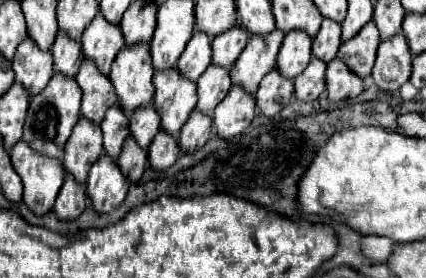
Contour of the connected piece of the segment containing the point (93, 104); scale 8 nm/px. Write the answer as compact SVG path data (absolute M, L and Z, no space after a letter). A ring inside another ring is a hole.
M89 59L81 63L81 69L75 77L83 91L83 103L81 103L81 115L89 119L91 123L101 123L105 119L105 113L109 107L117 103L115 89L111 87L111 81L101 75Z

